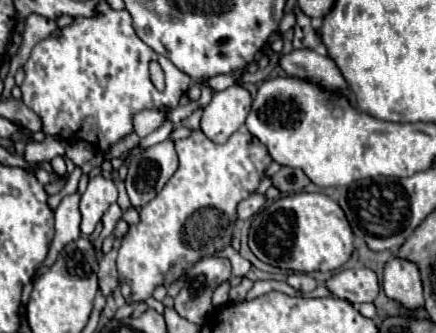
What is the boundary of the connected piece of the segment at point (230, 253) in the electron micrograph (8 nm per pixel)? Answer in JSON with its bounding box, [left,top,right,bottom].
[216,246,252,278]

